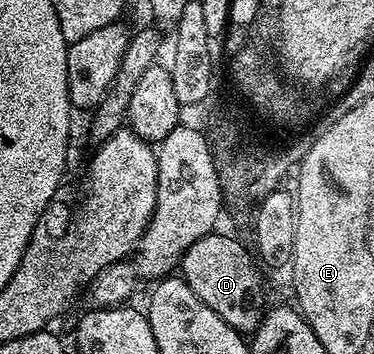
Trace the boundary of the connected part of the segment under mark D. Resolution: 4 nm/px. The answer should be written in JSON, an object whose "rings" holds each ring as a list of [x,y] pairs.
{"rings":[[[213,233],[194,241],[194,245],[186,249],[184,258],[180,260],[178,271],[197,297],[210,309],[216,310],[223,321],[238,332],[251,333],[256,330],[266,310],[261,268],[254,262],[251,250],[248,252],[238,240],[220,234]]]}

